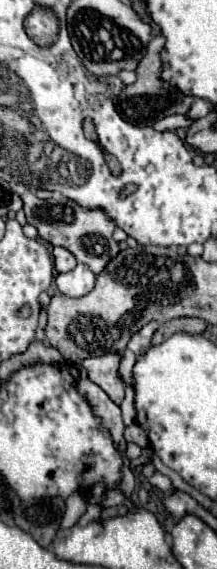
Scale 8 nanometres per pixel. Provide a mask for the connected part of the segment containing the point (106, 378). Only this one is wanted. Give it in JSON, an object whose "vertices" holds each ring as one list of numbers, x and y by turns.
{"vertices":[[103,355,103,357,91,357,91,359,85,359,83,365,87,369,87,377,99,385,107,395,109,399,115,403,115,405,121,405,123,397,125,397,125,391,123,391,123,381,119,379,119,355]]}

